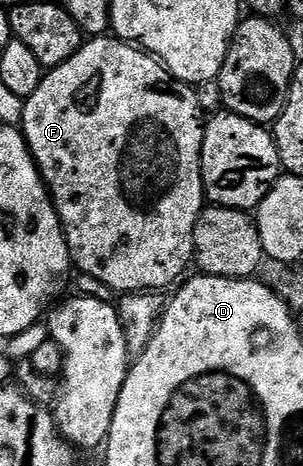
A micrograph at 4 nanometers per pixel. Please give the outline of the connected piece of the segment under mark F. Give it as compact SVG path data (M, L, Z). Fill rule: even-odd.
M108 35L89 38L74 56L67 58L67 62L48 69L42 75L39 90L35 90L35 94L23 102L19 127L25 133L29 153L37 163L45 187L49 189L53 204L57 207L57 217L61 219L61 227L65 230L65 241L69 243L69 254L76 271L78 268L86 272L91 279L106 284L116 294L149 294L168 284L176 285L186 275L185 267L194 259L193 228L207 204L201 177L201 139L205 137L205 129L196 87L176 80L157 57L124 40Z

